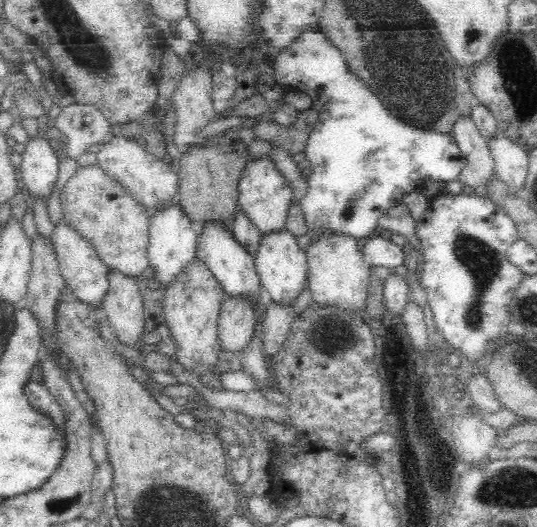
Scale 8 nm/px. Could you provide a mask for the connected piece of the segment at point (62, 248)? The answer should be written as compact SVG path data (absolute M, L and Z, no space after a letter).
M62 221L55 226L51 241L56 251L58 267L66 287L84 304L90 304L94 308L101 307L103 297L109 288L109 269L98 258L95 247L86 238L82 238L76 229L64 224Z

